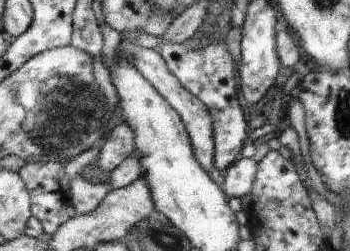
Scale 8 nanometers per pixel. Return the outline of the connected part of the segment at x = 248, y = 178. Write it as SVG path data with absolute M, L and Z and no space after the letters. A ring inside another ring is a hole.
M242 158L224 173L224 188L231 198L252 195L259 175L259 164L253 158Z

